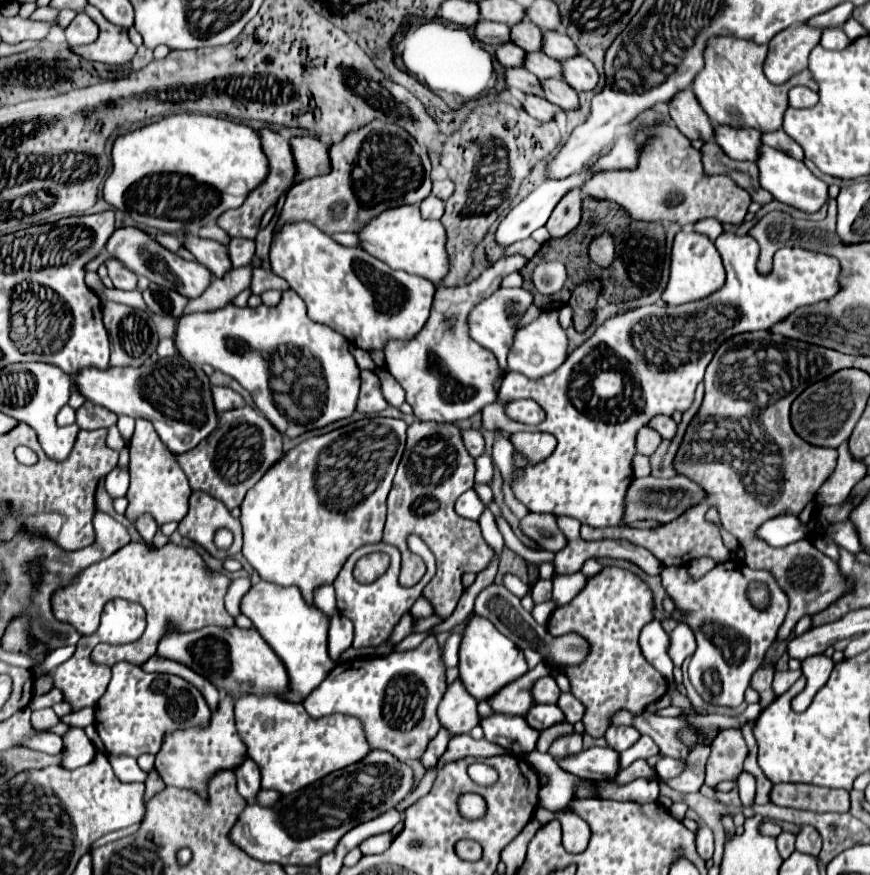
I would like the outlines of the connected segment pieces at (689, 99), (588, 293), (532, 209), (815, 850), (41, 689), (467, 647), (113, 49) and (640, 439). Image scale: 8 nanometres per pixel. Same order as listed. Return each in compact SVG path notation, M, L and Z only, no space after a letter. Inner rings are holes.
M682 89L678 95L670 99L670 117L674 125L684 133L690 141L694 139L712 139L712 123L708 115L704 115L698 99L692 95L692 89Z
M596 279L596 281L586 281L572 291L568 305L572 307L572 321L574 321L574 329L578 333L582 333L594 317L594 305L596 305L596 297L600 293L600 287L602 285Z
M580 171L562 181L544 181L514 209L510 209L510 213L500 221L496 231L496 243L500 247L508 247L516 241L528 239L536 229L546 225L552 207L556 207L560 197L564 197L570 189L580 187L580 183L588 179L588 175L590 171Z
M804 825L802 831L798 833L796 837L796 851L800 853L806 853L806 855L818 855L822 849L822 839L820 839L820 833L814 829L814 827L808 827Z
M50 675L36 677L36 681L34 681L34 695L44 695L44 693L48 693L52 687L54 687L54 681L52 681Z
M472 615L466 623L466 629L462 631L462 641L458 649L458 669L460 681L466 687L466 691L476 699L486 701L488 695L492 695L492 691L498 691L500 687L504 687L504 683L510 683L512 679L524 675L528 671L528 665L524 653L508 637L500 635L500 631L496 631L496 627L488 623L488 619Z
M86 5L84 13L90 15L90 19L94 19L94 23L98 23L100 35L94 43L70 47L70 51L86 61L98 61L98 63L106 63L106 65L130 63L132 57L136 55L136 45L130 41L128 31L124 27L118 27L118 25L110 23L108 19L104 19L104 15L100 15L100 11L92 5Z
M642 427L640 431L638 431L638 435L636 435L637 452L650 457L661 441L662 437L660 437L656 431L652 431L652 429L648 429L648 427Z

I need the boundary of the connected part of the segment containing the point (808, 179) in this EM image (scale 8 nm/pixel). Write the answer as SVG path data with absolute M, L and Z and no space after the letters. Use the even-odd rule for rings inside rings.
M762 145L756 165L760 171L760 187L764 187L768 193L772 193L772 197L780 199L782 203L788 203L788 205L808 211L808 213L814 213L828 201L828 185L824 181L820 181L802 161L796 161L796 159L784 155L782 151Z

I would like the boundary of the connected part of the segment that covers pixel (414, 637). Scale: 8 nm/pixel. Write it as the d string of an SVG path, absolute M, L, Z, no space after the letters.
M430 630L423 633L413 633L404 638L400 643L394 646L393 651L406 651L416 648L422 641L430 635Z

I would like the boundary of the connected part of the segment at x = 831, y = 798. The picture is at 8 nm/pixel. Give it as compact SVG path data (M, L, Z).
M776 783L770 791L770 801L780 807L806 809L816 813L846 813L850 809L850 795L846 791L804 783Z

